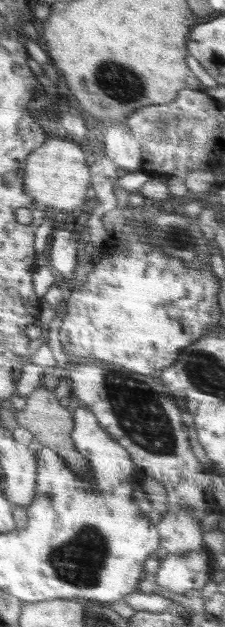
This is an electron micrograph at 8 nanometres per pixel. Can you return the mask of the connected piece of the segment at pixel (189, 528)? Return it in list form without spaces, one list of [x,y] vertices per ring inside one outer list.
[[[168,512],[156,527],[167,554],[198,552],[204,547],[201,521],[190,512]]]

